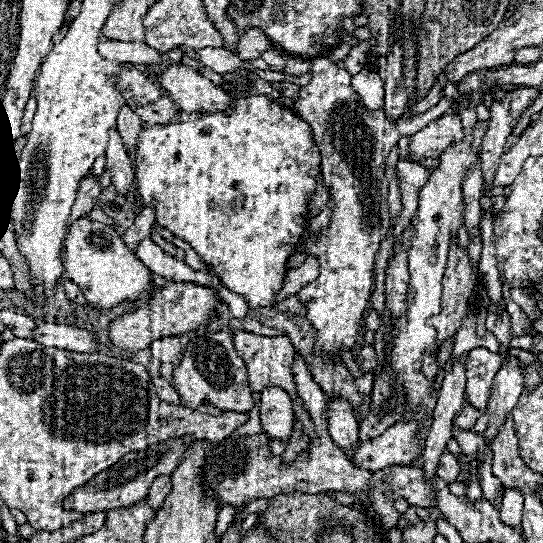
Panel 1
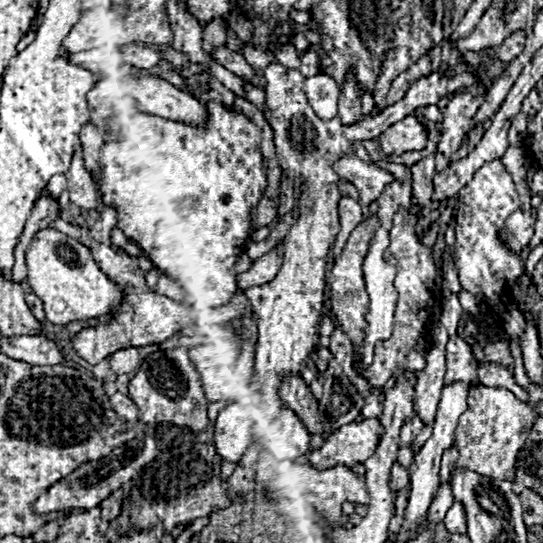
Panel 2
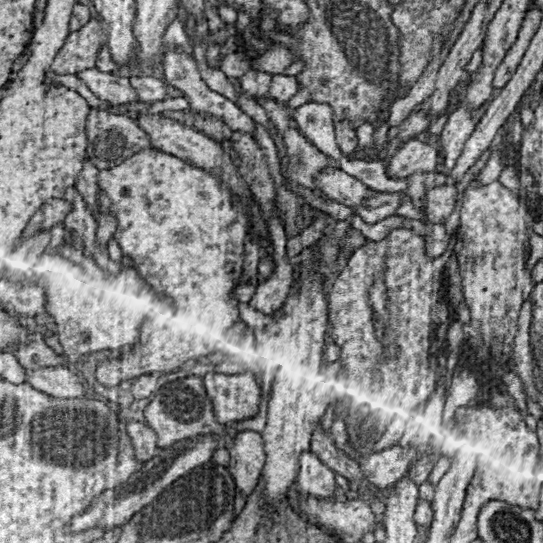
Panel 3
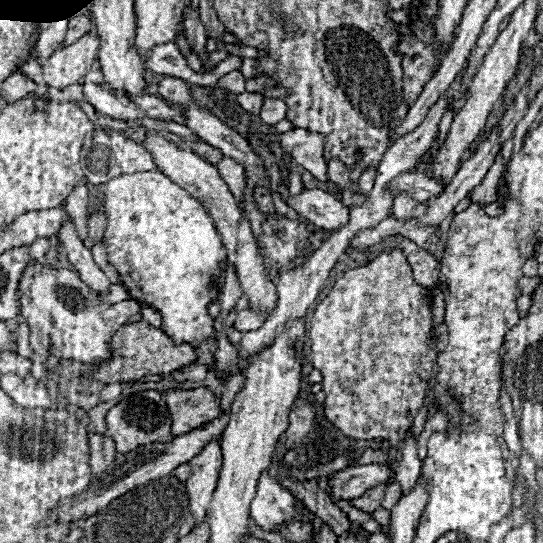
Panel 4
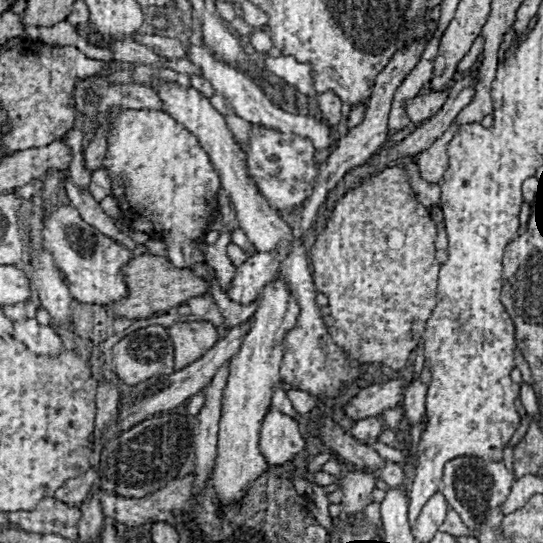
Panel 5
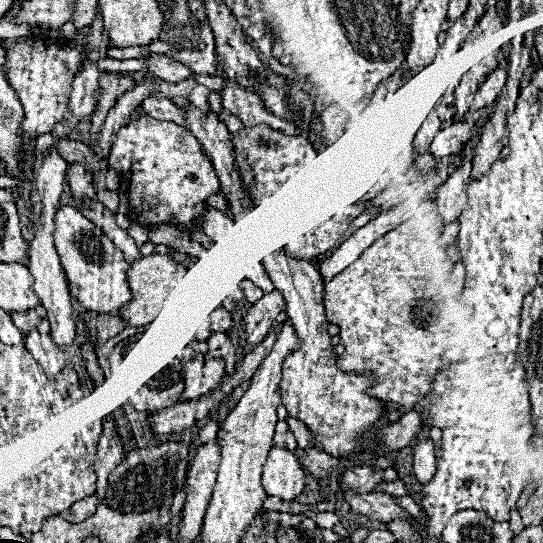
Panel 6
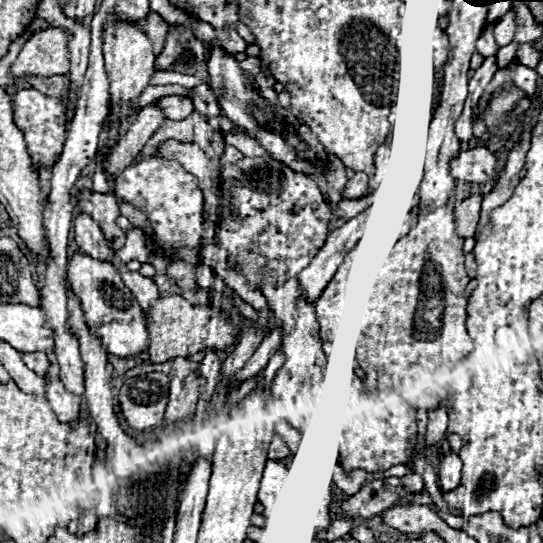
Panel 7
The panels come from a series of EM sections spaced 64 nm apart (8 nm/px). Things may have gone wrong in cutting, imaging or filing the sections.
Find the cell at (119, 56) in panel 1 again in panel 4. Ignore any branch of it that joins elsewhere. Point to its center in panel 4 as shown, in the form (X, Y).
(117, 105)

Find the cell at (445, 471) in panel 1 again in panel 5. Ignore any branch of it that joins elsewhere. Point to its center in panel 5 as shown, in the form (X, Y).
(393, 474)

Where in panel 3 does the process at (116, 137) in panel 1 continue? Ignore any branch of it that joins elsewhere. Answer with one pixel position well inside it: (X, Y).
(81, 220)

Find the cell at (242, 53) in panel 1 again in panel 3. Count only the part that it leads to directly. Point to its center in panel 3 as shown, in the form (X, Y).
(213, 57)

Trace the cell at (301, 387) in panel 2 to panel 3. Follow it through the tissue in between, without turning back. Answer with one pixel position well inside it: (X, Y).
(322, 444)

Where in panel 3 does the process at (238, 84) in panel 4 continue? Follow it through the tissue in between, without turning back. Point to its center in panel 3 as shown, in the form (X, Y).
(236, 65)

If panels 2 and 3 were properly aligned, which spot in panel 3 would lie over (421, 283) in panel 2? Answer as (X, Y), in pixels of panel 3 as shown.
(422, 309)

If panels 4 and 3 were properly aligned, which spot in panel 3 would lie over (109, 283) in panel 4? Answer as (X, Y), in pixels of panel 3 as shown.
(126, 272)

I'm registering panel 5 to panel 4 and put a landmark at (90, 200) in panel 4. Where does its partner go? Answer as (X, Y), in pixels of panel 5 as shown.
(84, 136)

